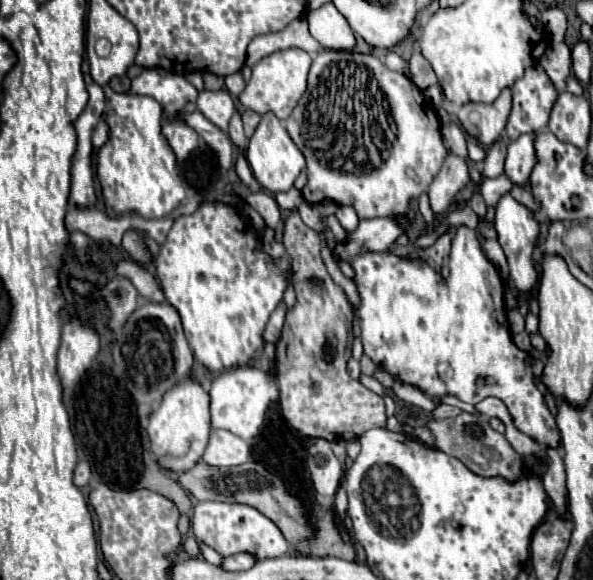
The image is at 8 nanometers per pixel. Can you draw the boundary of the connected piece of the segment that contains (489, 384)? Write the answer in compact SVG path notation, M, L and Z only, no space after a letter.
M480 217L476 229L470 229L466 225L458 227L448 260L448 279L442 279L440 273L436 273L424 259L400 257L390 249L380 253L368 251L350 259L350 265L354 269L354 283L360 295L356 317L362 329L364 353L374 363L382 365L394 379L432 393L432 397L438 399L444 395L454 395L464 403L476 405L486 397L498 397L504 401L514 419L514 425L522 433L546 447L558 449L560 433L556 429L554 417L550 415L550 409L544 403L544 395L534 385L530 355L520 351L512 343L506 319L502 279L494 263L488 259L478 235L490 235L490 239L496 239L494 221L488 223L484 221L484 217Z

